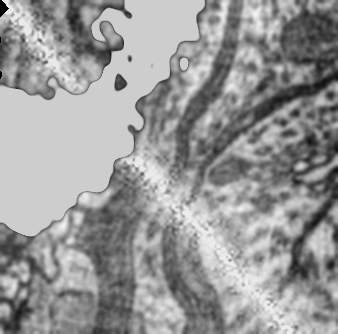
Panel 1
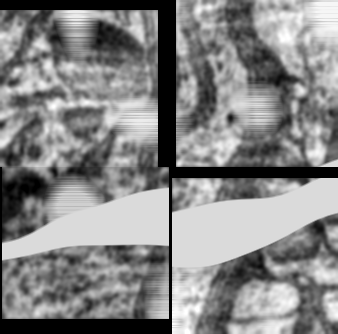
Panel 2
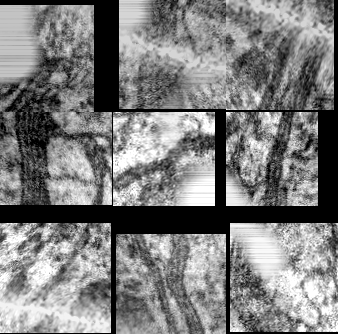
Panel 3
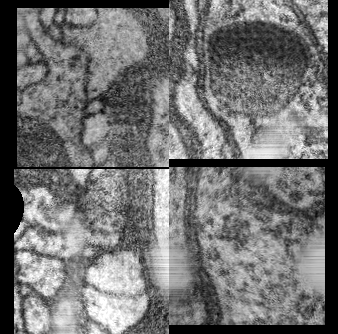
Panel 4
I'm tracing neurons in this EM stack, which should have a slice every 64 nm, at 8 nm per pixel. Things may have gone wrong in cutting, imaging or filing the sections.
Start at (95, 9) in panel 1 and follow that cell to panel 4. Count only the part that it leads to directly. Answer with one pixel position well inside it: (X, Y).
(121, 273)

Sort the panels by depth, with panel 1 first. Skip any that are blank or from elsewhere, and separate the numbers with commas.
1, 3, 2, 4

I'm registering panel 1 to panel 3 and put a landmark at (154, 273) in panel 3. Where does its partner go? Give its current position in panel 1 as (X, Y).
(218, 333)

